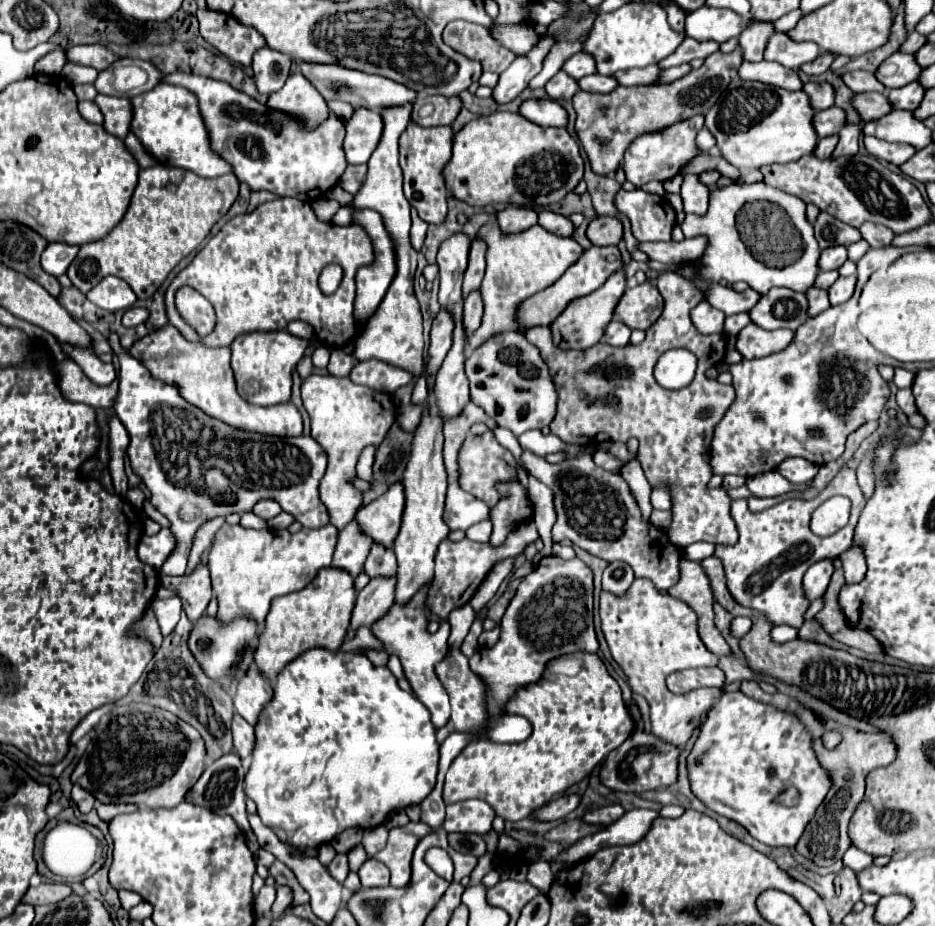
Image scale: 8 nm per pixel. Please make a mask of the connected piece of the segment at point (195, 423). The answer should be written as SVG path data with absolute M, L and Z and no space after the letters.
M116 332L109 335L108 342L118 357L119 368L123 369L114 410L130 434L128 456L130 456L132 470L148 486L152 494L150 504L154 504L154 508L170 520L172 524L170 528L178 540L174 552L166 558L160 572L168 576L182 576L186 572L186 562L188 562L194 536L204 522L216 516L228 516L234 512L238 514L250 512L252 506L256 506L256 502L264 498L276 500L282 506L282 510L292 514L304 528L320 528L328 524L328 510L320 502L320 496L318 496L318 484L326 472L328 456L324 454L322 446L318 446L318 442L312 436L280 438L280 436L256 434L248 430L236 430L216 418L210 418L208 414L200 412L196 406L184 402L176 386L154 378L148 372L148 368L142 366L140 360L132 358L120 345Z

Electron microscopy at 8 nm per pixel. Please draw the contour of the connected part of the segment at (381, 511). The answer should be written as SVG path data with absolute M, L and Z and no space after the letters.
M392 484L384 496L376 502L366 504L356 514L356 524L360 532L370 536L372 542L392 548L392 542L400 530L400 518L404 510L404 488L402 484Z

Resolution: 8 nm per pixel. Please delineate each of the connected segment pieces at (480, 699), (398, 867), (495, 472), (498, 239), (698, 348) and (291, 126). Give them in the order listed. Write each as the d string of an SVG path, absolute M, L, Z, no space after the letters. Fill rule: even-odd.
M459 649L449 652L436 666L436 674L450 696L454 728L458 732L472 732L486 720L484 684L470 670L468 658Z
M408 822L406 826L390 830L386 848L376 854L376 860L382 860L390 868L390 886L402 888L410 882L412 852L424 834L428 834L428 826L422 822Z
M486 430L482 436L468 434L468 438L464 440L464 444L460 448L458 464L460 464L460 486L464 490L468 490L470 494L474 494L476 498L484 500L488 506L496 506L496 502L502 498L496 484L510 482L510 480L518 478L514 456L504 446L500 446L496 442L492 430Z
M488 222L478 230L476 238L484 238L488 250L486 250L486 276L480 286L480 296L484 304L482 326L470 336L470 350L478 348L492 334L520 330L520 324L516 320L520 302L552 286L566 272L566 268L572 266L584 252L574 238L556 236L544 230L540 224L524 232L504 234L498 222Z
M662 272L656 278L656 286L664 298L664 312L662 316L648 328L646 340L638 346L626 344L622 348L608 346L606 342L598 342L596 346L588 350L562 350L552 344L552 332L550 326L532 326L526 330L526 338L540 348L542 358L552 370L556 390L558 390L558 412L550 424L550 432L556 434L558 438L564 438L568 444L596 444L602 440L620 440L626 442L628 438L638 438L640 448L638 448L638 460L642 464L642 470L648 478L650 484L658 482L668 482L672 486L672 500L674 500L674 520L672 520L672 530L668 530L668 538L680 546L686 548L694 542L712 542L712 544L736 544L738 542L738 530L736 522L730 516L730 496L728 492L720 488L708 488L708 482L712 478L712 468L708 462L708 430L716 428L716 422L724 418L728 412L730 404L736 398L734 386L720 384L716 380L706 378L706 370L718 364L718 350L720 350L720 360L724 360L726 354L726 336L724 334L712 334L712 336L702 336L696 332L696 328L690 322L690 310L694 304L702 300L702 294L692 282L682 278L676 272ZM670 348L686 348L698 358L698 370L694 376L694 382L690 382L686 388L680 390L664 390L652 376L652 370L662 356L662 352ZM702 408L710 408L710 416L702 418L700 412Z
M174 72L174 74L168 74L164 78L164 82L184 86L198 96L200 110L202 110L202 116L206 120L206 126L208 126L208 132L212 138L212 148L226 162L232 164L238 180L246 182L252 190L270 190L278 196L292 196L292 198L298 196L304 202L312 202L312 194L328 192L340 180L340 176L347 167L343 149L346 126L344 126L344 120L336 114L332 114L332 118L326 118L320 126L310 130L304 126L304 122L296 122L296 118L288 118L288 114L280 114L280 110L268 110L268 106L256 102L248 94L238 92L236 88L232 88L220 80L212 80L212 78L196 76L196 74Z

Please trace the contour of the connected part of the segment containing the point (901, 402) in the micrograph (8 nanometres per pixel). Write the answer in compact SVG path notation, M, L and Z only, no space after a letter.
M906 388L906 390L898 390L896 400L898 400L898 406L904 408L904 414L914 414L914 412L916 412L914 398L912 398L912 390L910 390L910 388Z

